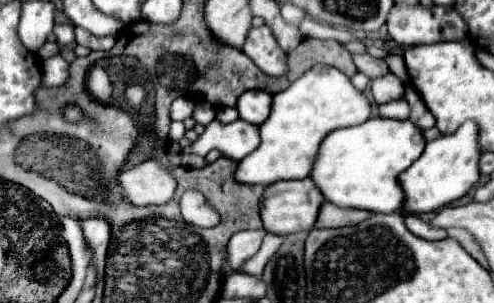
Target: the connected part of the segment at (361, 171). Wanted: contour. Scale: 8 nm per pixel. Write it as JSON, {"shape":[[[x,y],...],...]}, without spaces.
{"shape":[[[370,118],[364,124],[330,132],[314,162],[312,180],[322,190],[324,198],[342,208],[362,208],[372,212],[398,212],[404,204],[400,174],[412,166],[424,152],[426,140],[422,130],[410,120]]]}

